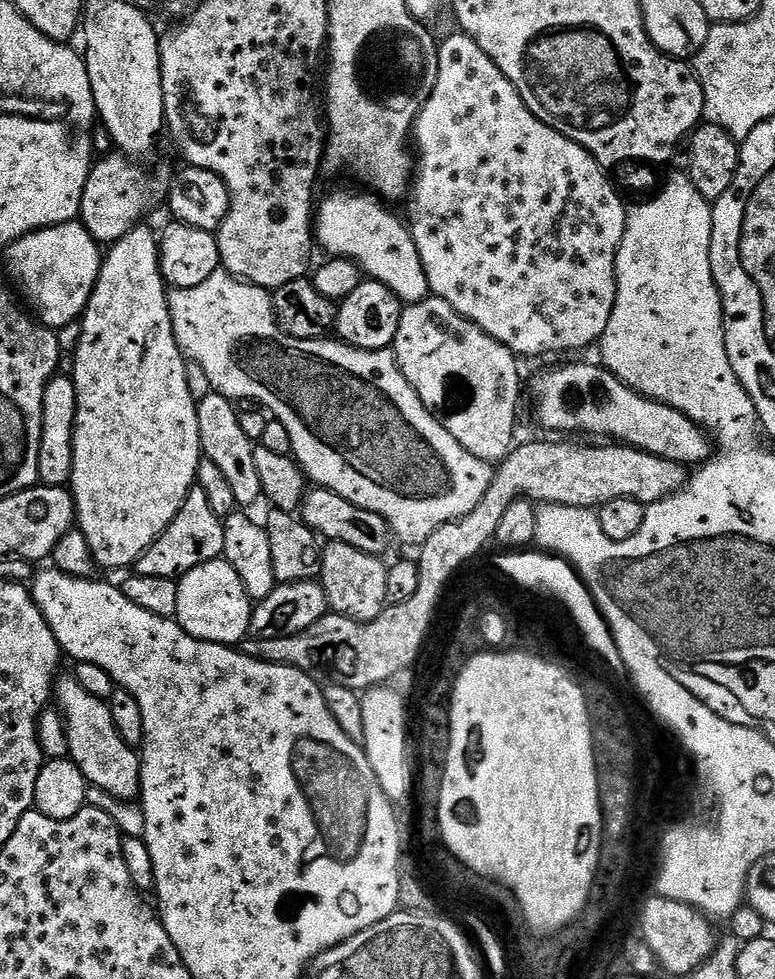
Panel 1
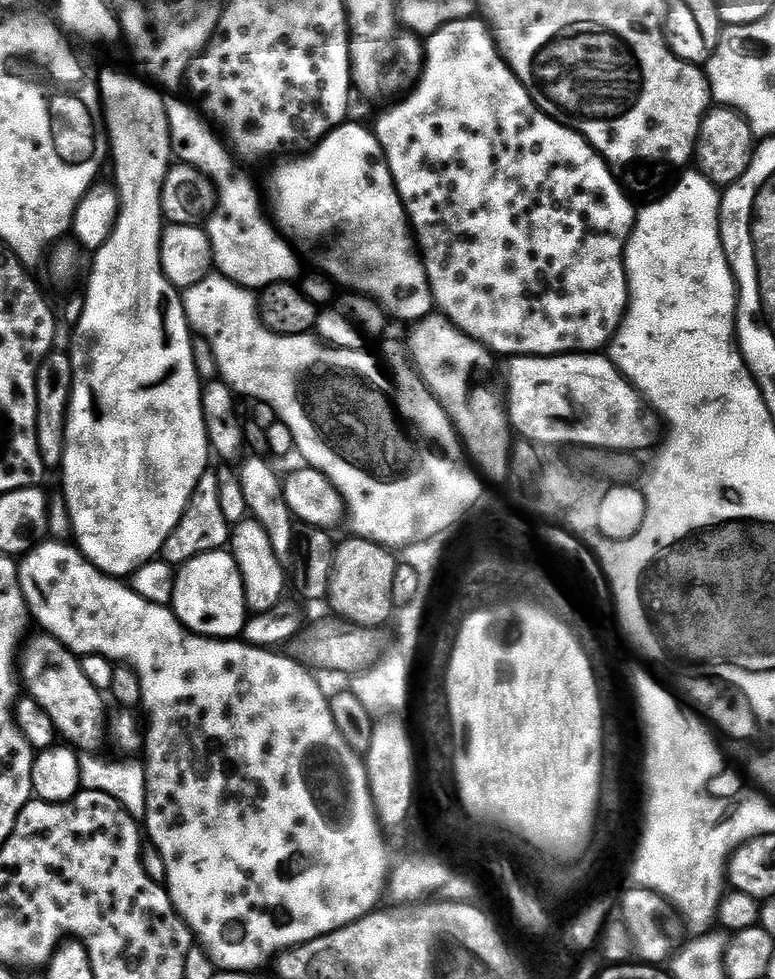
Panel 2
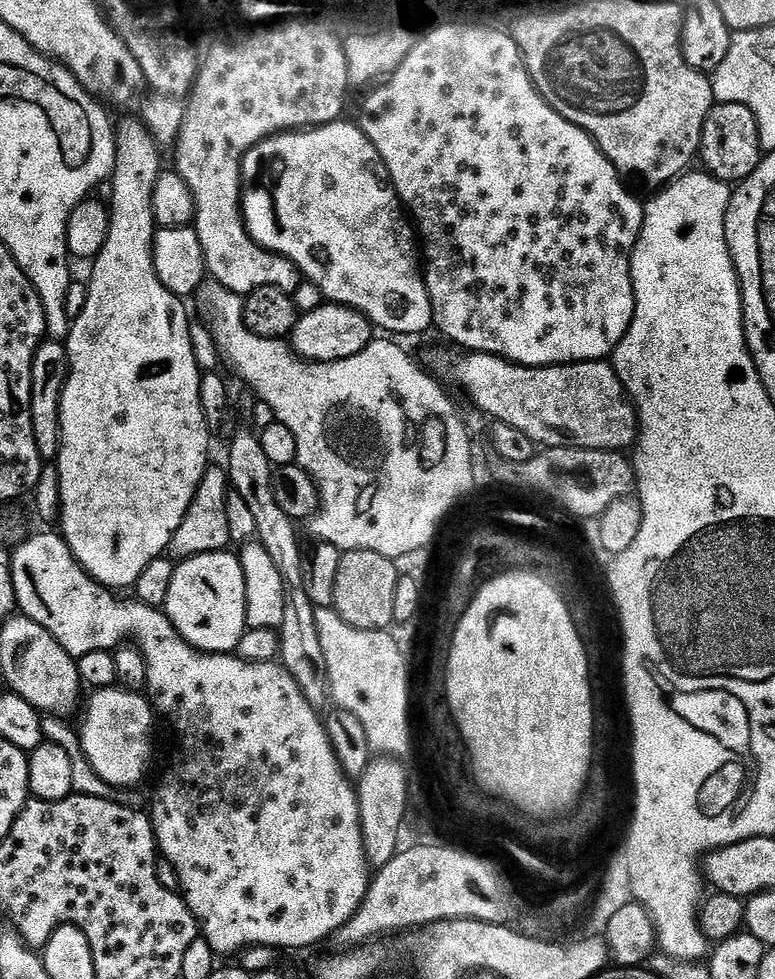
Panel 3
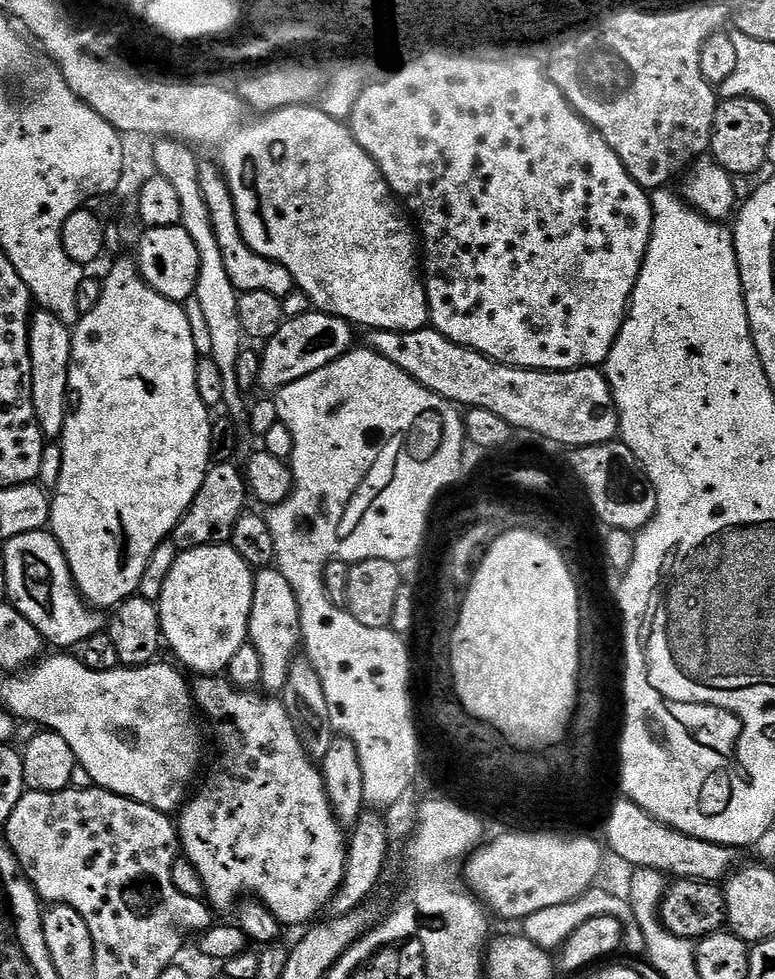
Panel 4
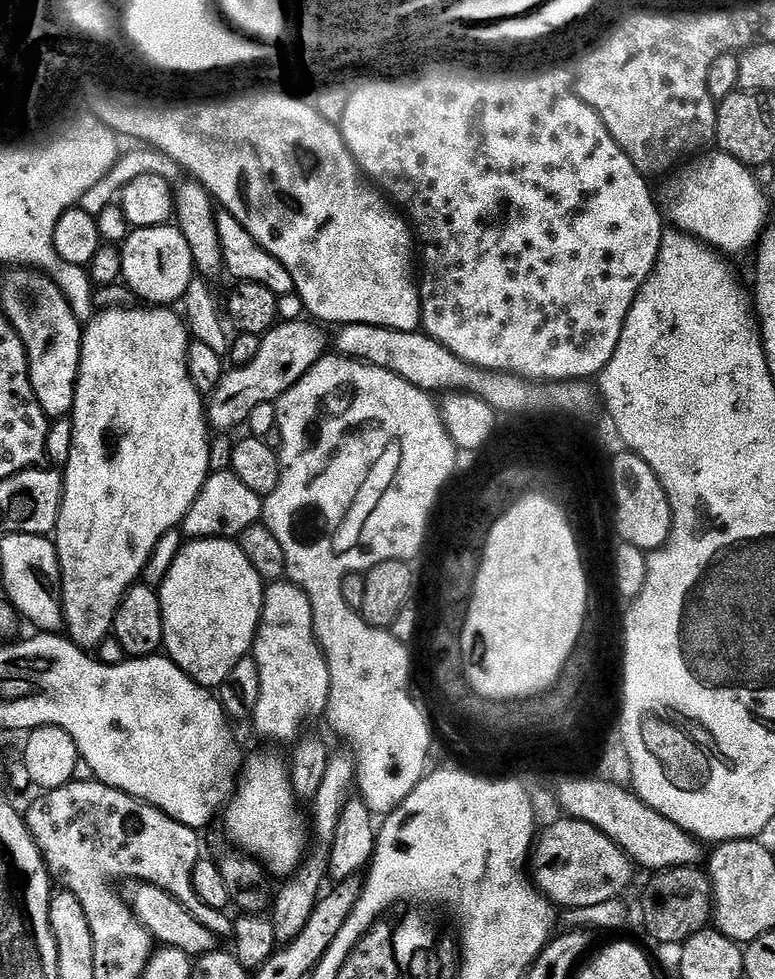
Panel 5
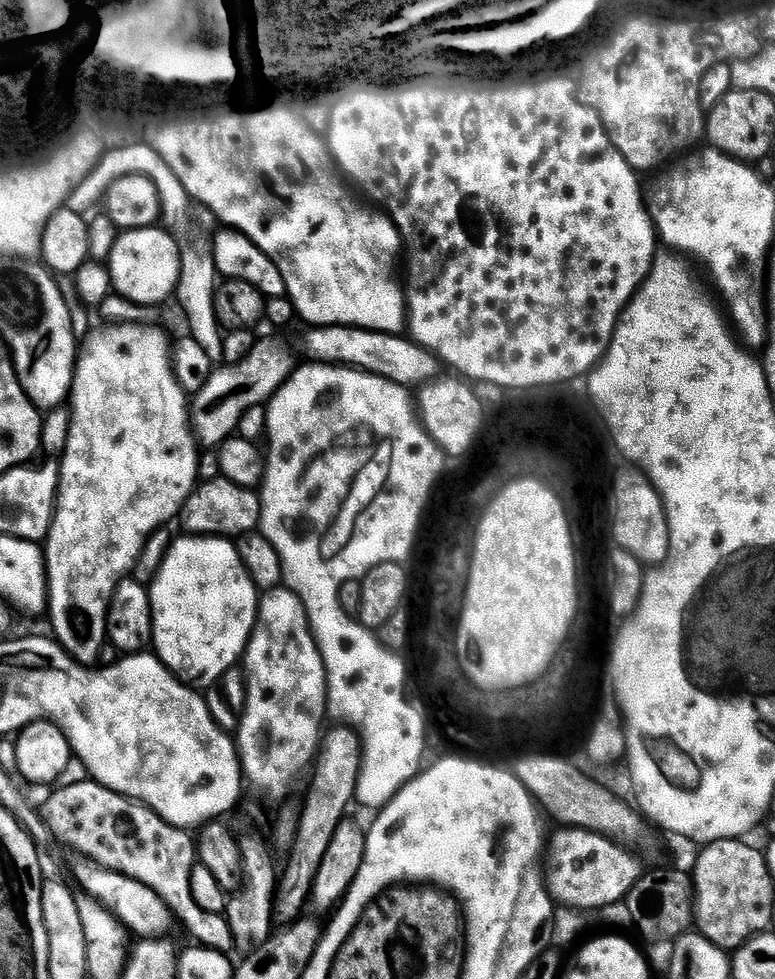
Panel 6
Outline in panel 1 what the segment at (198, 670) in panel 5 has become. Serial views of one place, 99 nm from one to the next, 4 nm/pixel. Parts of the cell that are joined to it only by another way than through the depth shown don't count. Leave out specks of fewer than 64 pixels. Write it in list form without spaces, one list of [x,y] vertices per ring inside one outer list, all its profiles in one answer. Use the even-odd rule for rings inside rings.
[[[223,558],[194,566],[194,570],[187,572],[178,581],[178,610],[174,619],[195,640],[239,645],[239,640],[249,635],[253,609],[254,601],[244,588],[244,583]]]

